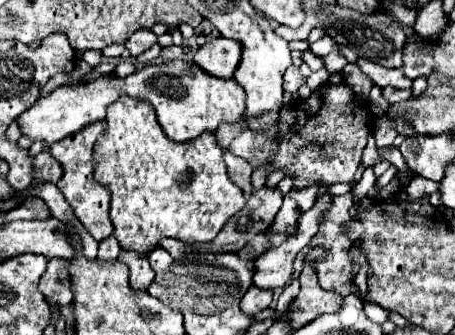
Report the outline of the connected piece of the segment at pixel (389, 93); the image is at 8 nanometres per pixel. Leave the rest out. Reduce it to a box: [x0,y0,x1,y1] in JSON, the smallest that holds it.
[381,86,411,104]

